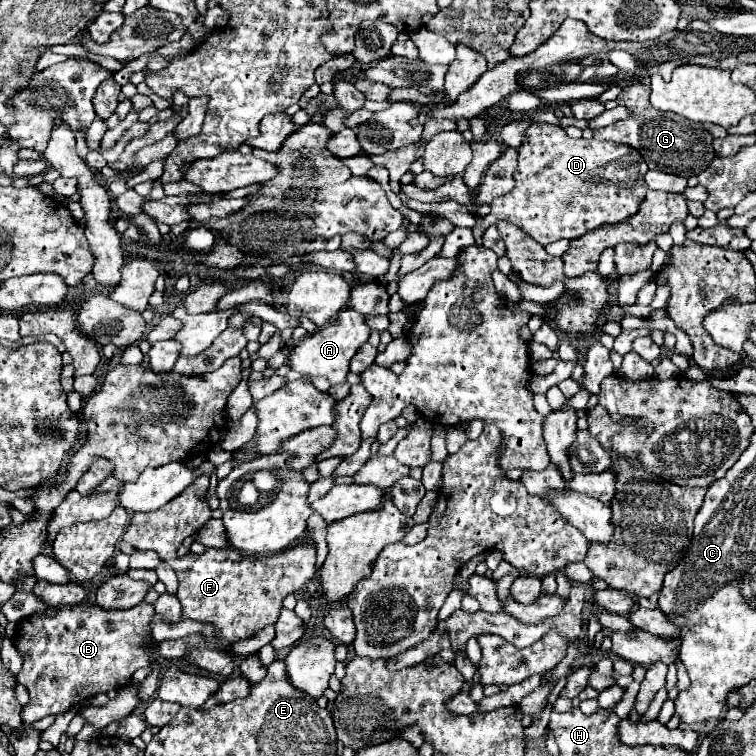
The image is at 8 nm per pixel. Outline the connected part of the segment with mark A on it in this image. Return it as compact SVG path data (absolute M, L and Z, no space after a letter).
M342 309L336 323L330 323L330 325L318 329L316 333L312 333L302 343L298 343L296 347L290 349L288 367L302 375L320 375L320 377L328 379L332 385L344 383L346 373L350 371L350 367L348 367L350 359L360 349L360 345L368 341L368 337L370 337L370 327L364 323L364 317L354 309Z

